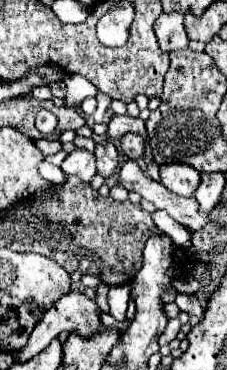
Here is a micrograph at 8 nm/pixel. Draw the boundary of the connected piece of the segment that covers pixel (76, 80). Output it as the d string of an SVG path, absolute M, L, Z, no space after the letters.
M70 74L68 80L64 76L64 84L70 86L70 94L72 94L72 98L76 102L80 102L80 100L84 100L88 96L96 96L96 92L98 92L92 82L88 82L84 76L78 76L78 74Z

